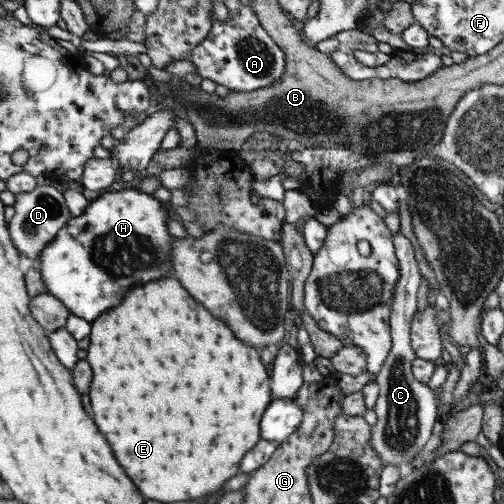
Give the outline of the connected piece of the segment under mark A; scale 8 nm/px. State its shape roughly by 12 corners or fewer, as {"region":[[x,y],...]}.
{"region":[[250,6],[211,16],[183,59],[232,92],[262,90],[283,51]]}

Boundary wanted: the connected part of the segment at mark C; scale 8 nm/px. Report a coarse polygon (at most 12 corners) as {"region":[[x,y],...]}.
{"region":[[392,235],[399,278],[390,351],[374,382],[371,447],[410,463],[431,436],[435,392],[411,375],[421,284],[414,249]]}

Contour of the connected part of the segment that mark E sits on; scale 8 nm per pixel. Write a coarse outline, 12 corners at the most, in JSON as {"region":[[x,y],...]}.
{"region":[[174,277],[90,322],[91,418],[143,498],[239,472],[259,352]]}

